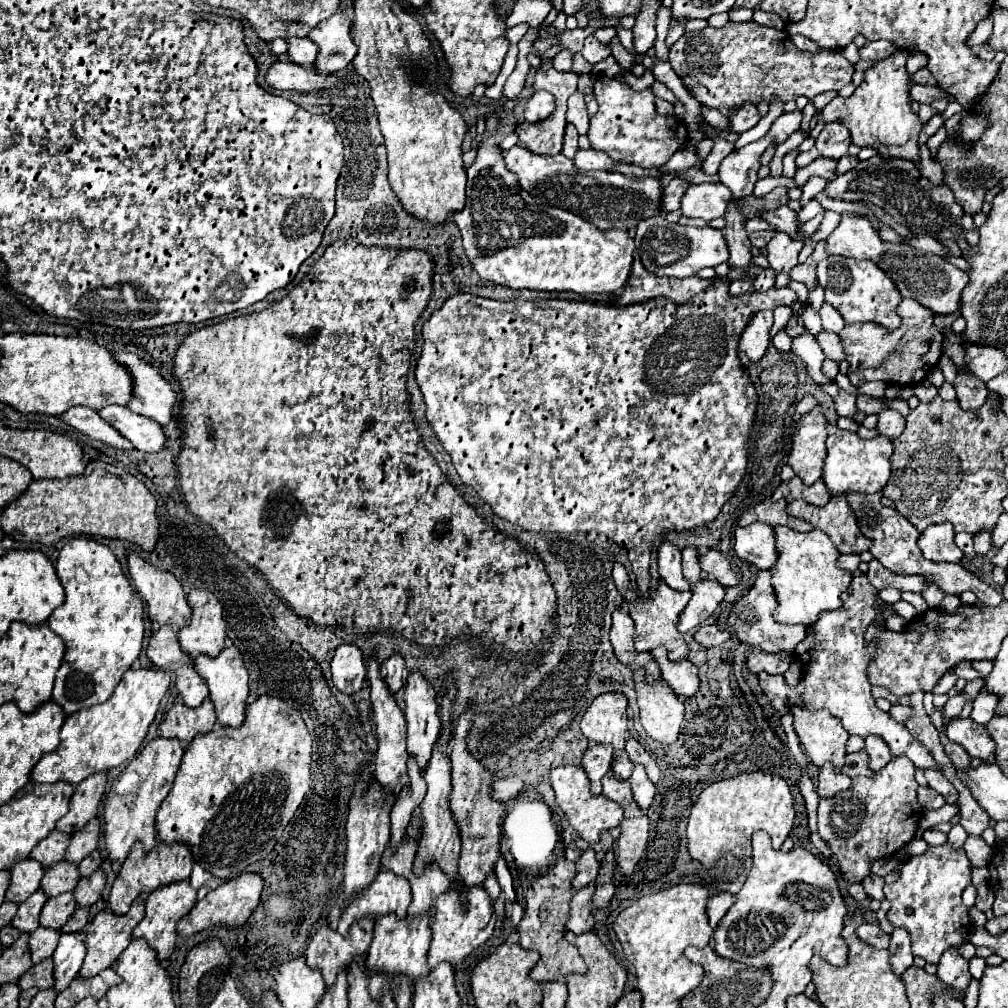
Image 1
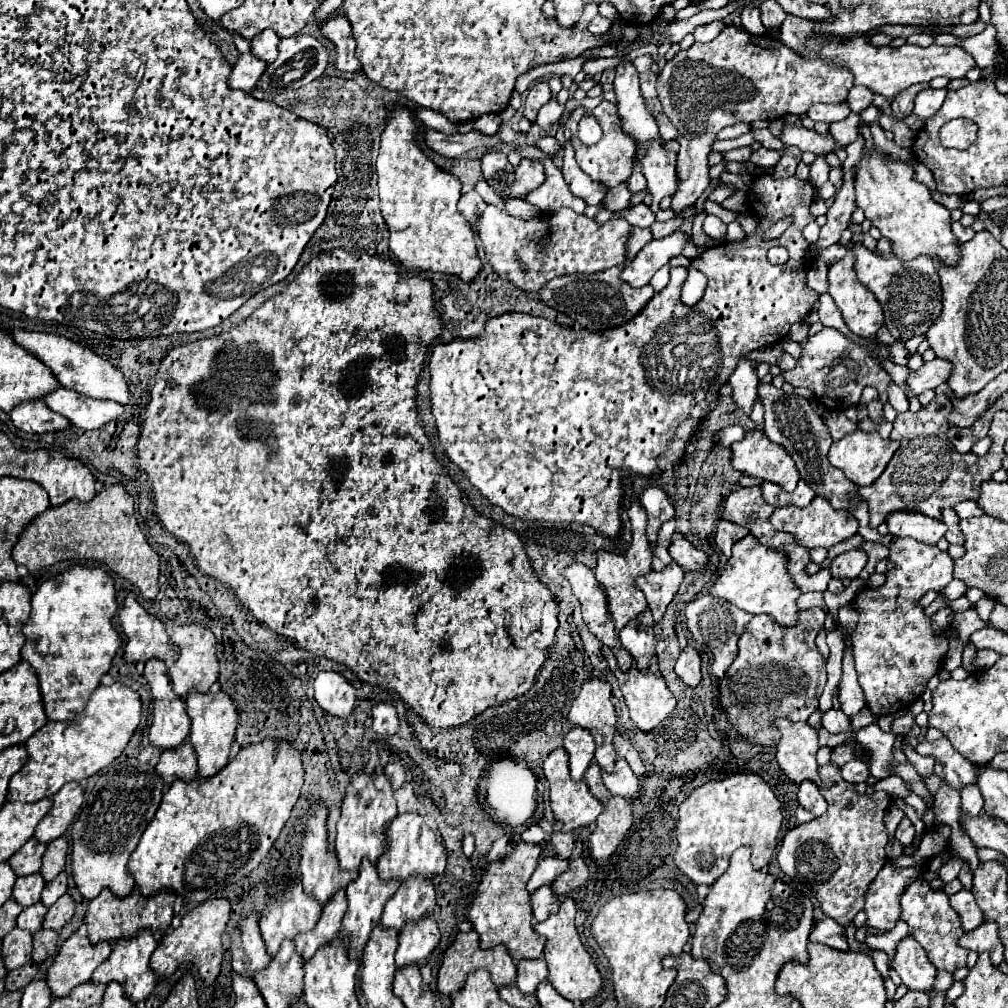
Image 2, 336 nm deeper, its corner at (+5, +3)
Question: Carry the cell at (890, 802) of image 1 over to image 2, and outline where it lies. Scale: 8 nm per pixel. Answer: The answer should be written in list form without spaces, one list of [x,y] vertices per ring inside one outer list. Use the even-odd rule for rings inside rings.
[[[831,763],[819,767],[819,777],[823,781],[821,795],[829,803],[829,809],[811,823],[797,825],[785,833],[777,863],[787,877],[809,887],[825,915],[833,917],[843,927],[849,927],[853,917],[863,909],[871,881],[887,861],[887,829],[883,825],[883,815],[889,797],[883,791],[873,793],[873,797],[859,797],[855,785],[843,781],[839,767]]]

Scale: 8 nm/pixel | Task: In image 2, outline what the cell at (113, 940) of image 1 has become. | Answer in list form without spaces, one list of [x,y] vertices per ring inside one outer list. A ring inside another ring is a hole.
[[[73,933],[59,949],[53,965],[47,969],[47,985],[53,997],[65,997],[77,985],[91,979],[99,963],[103,963],[111,953],[107,941],[91,945],[87,937]]]

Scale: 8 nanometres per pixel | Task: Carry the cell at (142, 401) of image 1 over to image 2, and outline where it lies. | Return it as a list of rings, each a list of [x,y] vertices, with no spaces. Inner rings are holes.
[[[9,329],[7,333],[13,337],[13,341],[17,345],[31,351],[31,355],[35,355],[39,361],[43,361],[51,369],[51,373],[55,375],[59,385],[63,385],[67,389],[75,389],[77,393],[83,393],[93,399],[111,399],[121,405],[125,405],[131,399],[123,373],[117,367],[113,367],[107,359],[103,359],[97,353],[93,353],[91,349],[83,347],[81,343],[75,343],[67,337],[59,337],[55,333],[37,333],[37,331],[19,331],[19,329]]]

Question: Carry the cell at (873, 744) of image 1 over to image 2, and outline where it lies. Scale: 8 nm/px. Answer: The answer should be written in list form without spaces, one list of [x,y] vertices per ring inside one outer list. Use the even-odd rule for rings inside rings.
[[[853,759],[853,761],[849,761],[847,765],[841,767],[841,777],[845,781],[851,781],[851,783],[863,783],[869,777],[869,765]]]

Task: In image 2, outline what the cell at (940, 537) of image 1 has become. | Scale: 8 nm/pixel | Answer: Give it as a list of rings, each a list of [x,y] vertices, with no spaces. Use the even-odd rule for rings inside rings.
[[[893,511],[887,515],[885,523],[893,537],[913,537],[927,545],[937,545],[947,531],[947,525],[941,519],[931,519],[923,513]]]

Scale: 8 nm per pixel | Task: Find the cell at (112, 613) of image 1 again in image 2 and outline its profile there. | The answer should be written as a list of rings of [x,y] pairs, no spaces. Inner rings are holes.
[[[81,565],[71,567],[57,579],[45,581],[31,597],[31,617],[23,629],[25,645],[21,649],[21,659],[35,669],[47,719],[71,721],[79,713],[83,713],[89,695],[97,689],[99,679],[109,671],[111,661],[123,643],[113,627],[115,613],[117,603],[115,603],[113,577],[99,567],[81,567]]]

